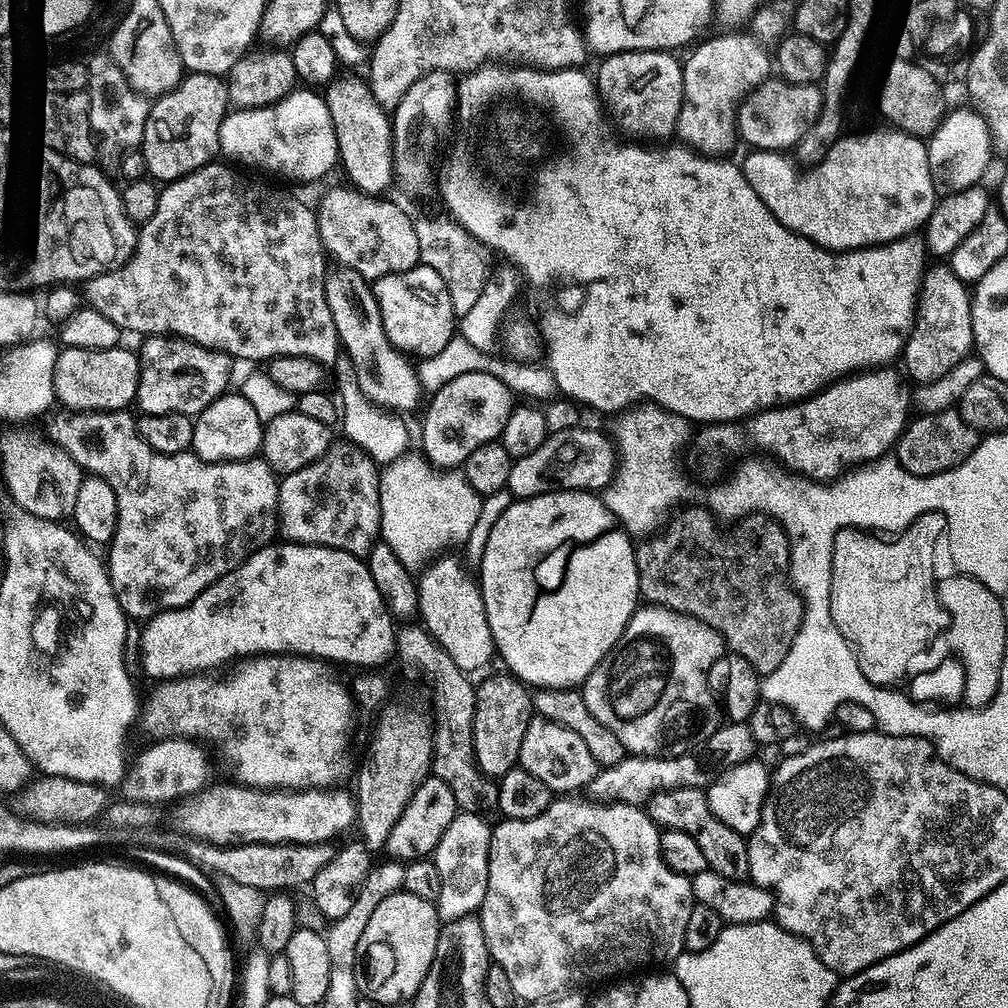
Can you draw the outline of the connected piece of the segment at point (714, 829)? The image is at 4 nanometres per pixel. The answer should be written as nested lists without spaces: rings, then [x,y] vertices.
[[[687,787],[655,791],[646,800],[646,811],[661,830],[682,830],[702,846],[702,854],[706,858],[709,869],[722,874],[731,880],[743,880],[748,876],[750,858],[748,857],[748,842],[739,836],[726,822],[719,820],[710,810],[707,791],[699,787]]]

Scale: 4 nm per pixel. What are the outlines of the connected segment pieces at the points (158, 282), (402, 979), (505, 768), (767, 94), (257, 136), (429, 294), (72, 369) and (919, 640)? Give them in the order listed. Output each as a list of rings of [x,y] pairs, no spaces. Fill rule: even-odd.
[[[213,162],[202,166],[196,172],[181,175],[168,189],[163,189],[159,199],[155,223],[160,223],[156,232],[156,240],[152,236],[143,237],[135,256],[127,264],[115,272],[106,273],[87,281],[86,300],[93,308],[97,308],[110,322],[114,322],[125,333],[144,332],[145,337],[174,336],[182,340],[189,340],[203,348],[212,348],[216,352],[225,352],[230,357],[240,360],[261,360],[267,362],[275,356],[301,356],[313,360],[321,366],[332,366],[336,356],[342,352],[339,336],[335,330],[334,319],[331,318],[330,305],[326,298],[326,280],[330,269],[324,265],[326,253],[324,243],[320,240],[320,231],[316,221],[315,211],[307,208],[296,196],[283,192],[280,188],[271,188],[268,184],[259,184],[232,168],[227,168],[221,162]]]
[[[406,891],[390,894],[366,922],[362,942],[358,942],[358,957],[362,958],[362,992],[378,1006],[411,1001],[422,986],[436,956],[438,934],[442,921],[436,905]]]
[[[511,674],[503,675],[488,676],[481,684],[475,685],[476,709],[472,741],[476,765],[489,778],[505,776],[511,768],[517,767],[522,750],[522,738],[534,715],[529,685]]]
[[[783,78],[761,81],[739,101],[736,109],[736,134],[752,150],[788,150],[800,139],[820,113],[821,91],[815,83],[793,84]]]
[[[296,88],[276,104],[231,111],[225,116],[220,127],[220,152],[223,155],[234,156],[240,163],[250,168],[278,174],[296,182],[316,182],[322,179],[332,168],[337,167],[339,151],[328,103],[317,94],[319,94],[317,91],[310,88]]]
[[[419,263],[405,272],[386,274],[371,285],[381,311],[385,334],[395,348],[416,358],[433,356],[454,338],[458,319],[446,282],[434,270]]]
[[[117,346],[106,350],[64,348],[56,359],[54,390],[65,409],[74,412],[119,412],[136,399],[142,365],[135,351]]]
[[[930,511],[924,515],[920,515],[918,519],[914,520],[906,529],[903,529],[898,537],[893,540],[895,542],[886,542],[884,540],[876,540],[870,538],[869,533],[857,532],[854,528],[843,528],[835,535],[834,550],[832,551],[831,560],[831,594],[830,594],[830,610],[831,617],[834,624],[838,626],[838,630],[843,637],[846,638],[848,644],[853,647],[855,660],[859,664],[859,669],[862,670],[863,676],[867,681],[880,687],[891,687],[896,680],[900,679],[909,668],[912,660],[922,651],[924,651],[930,642],[940,637],[947,631],[950,625],[949,612],[942,606],[937,590],[938,573],[936,574],[934,568],[936,566],[936,546],[942,534],[948,532],[948,519],[944,514],[938,511]]]

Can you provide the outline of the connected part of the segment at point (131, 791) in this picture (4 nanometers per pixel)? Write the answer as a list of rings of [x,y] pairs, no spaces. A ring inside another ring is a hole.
[[[172,736],[150,745],[129,769],[122,785],[123,795],[130,800],[164,806],[167,800],[180,800],[183,796],[192,798],[205,791],[210,784],[208,775],[212,772],[212,764],[203,746],[192,740],[195,739]]]

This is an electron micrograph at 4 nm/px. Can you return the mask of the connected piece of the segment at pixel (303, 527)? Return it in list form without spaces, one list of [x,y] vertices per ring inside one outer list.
[[[345,446],[341,452],[331,451],[325,453],[320,459],[315,460],[314,463],[308,464],[302,470],[297,472],[289,472],[280,480],[280,523],[278,525],[279,531],[284,532],[289,541],[294,544],[317,544],[323,548],[333,548],[334,550],[342,550],[349,552],[352,556],[359,556],[361,558],[367,557],[368,552],[372,549],[372,545],[377,543],[380,535],[380,475],[381,469],[373,462],[365,452],[361,452],[355,446]]]

